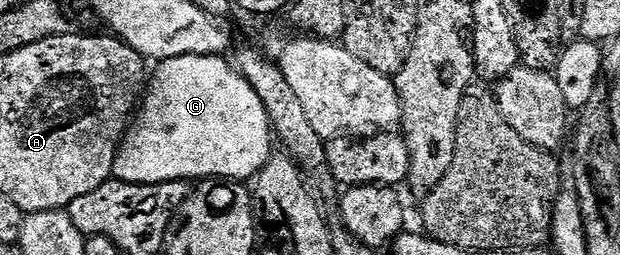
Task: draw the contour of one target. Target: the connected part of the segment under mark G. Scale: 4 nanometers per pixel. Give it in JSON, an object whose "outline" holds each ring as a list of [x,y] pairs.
{"outline":[[[178,56],[162,61],[156,68],[159,69],[156,72],[154,69],[153,75],[150,77],[149,87],[141,100],[141,107],[134,119],[130,121],[127,135],[124,136],[122,144],[119,145],[119,152],[113,162],[114,179],[124,180],[126,184],[160,184],[170,180],[195,182],[200,178],[226,178],[231,182],[243,182],[254,177],[255,173],[273,154],[273,148],[271,148],[273,129],[271,119],[267,117],[267,111],[261,98],[257,98],[257,90],[253,90],[253,86],[239,73],[239,69],[233,66],[232,61],[223,56]]]}

